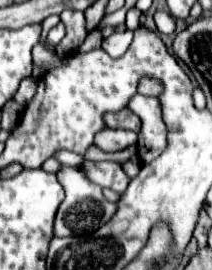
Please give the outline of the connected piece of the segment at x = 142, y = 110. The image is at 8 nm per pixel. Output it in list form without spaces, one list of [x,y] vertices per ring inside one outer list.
[[[134,95],[128,105],[142,121],[138,133],[138,157],[142,165],[154,161],[166,149],[166,125],[162,121],[162,103],[156,97]]]

